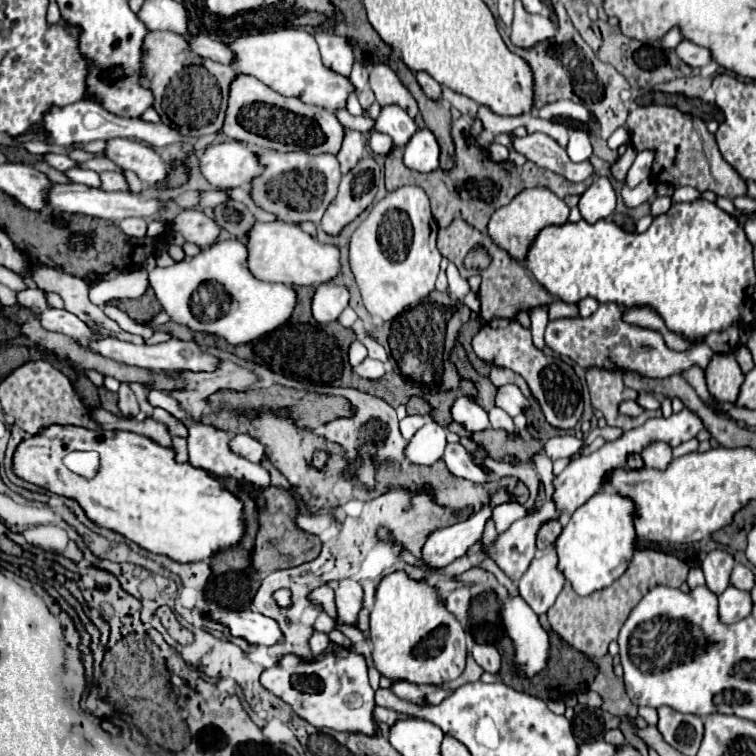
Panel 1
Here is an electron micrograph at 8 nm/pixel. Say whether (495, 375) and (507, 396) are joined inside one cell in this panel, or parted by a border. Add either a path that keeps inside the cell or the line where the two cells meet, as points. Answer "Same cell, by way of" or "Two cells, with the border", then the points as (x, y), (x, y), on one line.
Two cells, with the border (497, 387), (505, 386), (508, 384), (515, 384), (516, 386), (518, 386), (518, 388), (520, 388), (522, 394), (524, 394), (524, 396), (528, 399)

